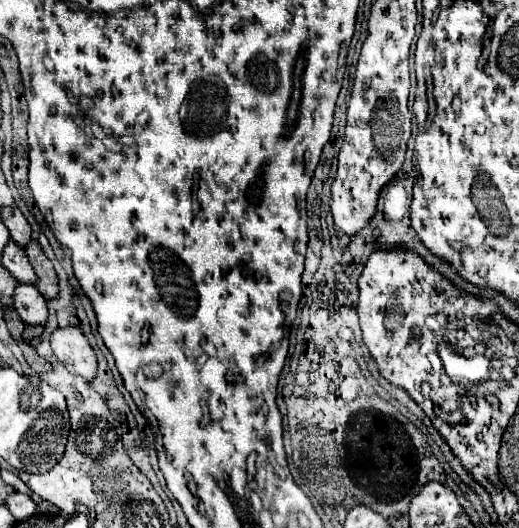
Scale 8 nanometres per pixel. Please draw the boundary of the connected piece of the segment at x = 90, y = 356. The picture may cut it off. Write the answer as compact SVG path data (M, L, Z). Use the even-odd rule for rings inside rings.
M60 326L52 332L50 338L54 356L72 372L82 376L84 380L92 380L96 376L96 354L86 340L86 336L80 332L80 328L74 326Z

